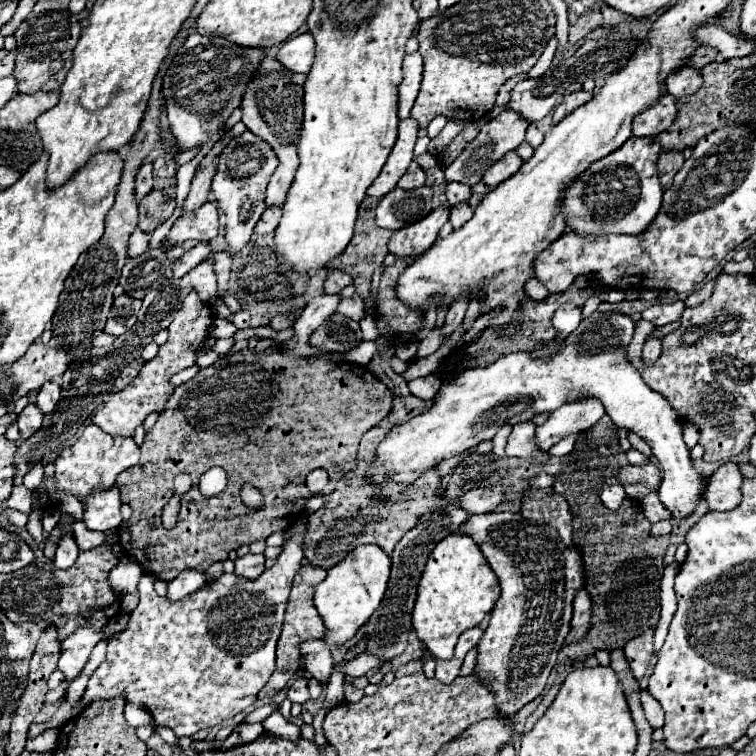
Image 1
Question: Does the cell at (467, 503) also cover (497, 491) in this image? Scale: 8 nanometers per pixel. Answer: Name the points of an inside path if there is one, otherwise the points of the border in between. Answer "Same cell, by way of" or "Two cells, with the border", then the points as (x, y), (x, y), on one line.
Same cell, by way of (475, 504)

